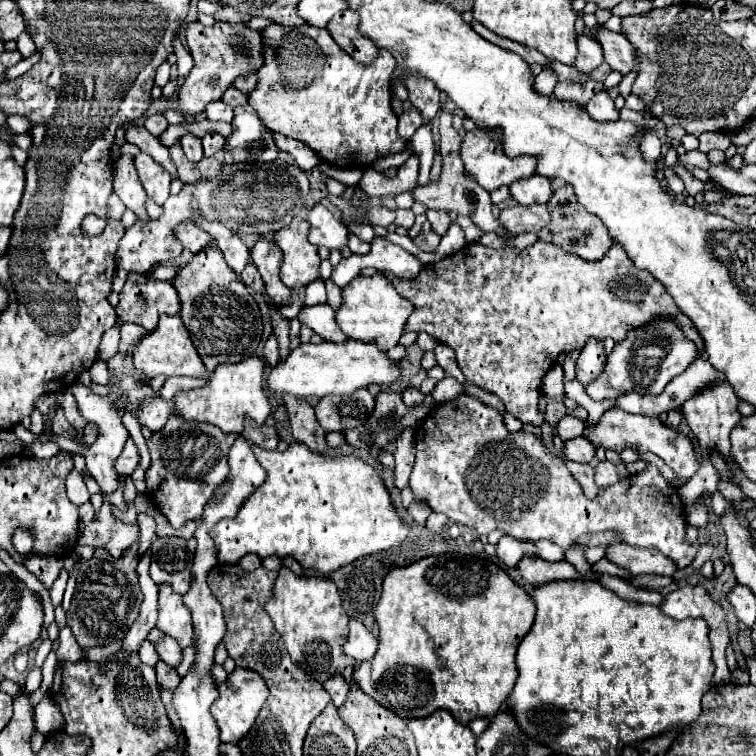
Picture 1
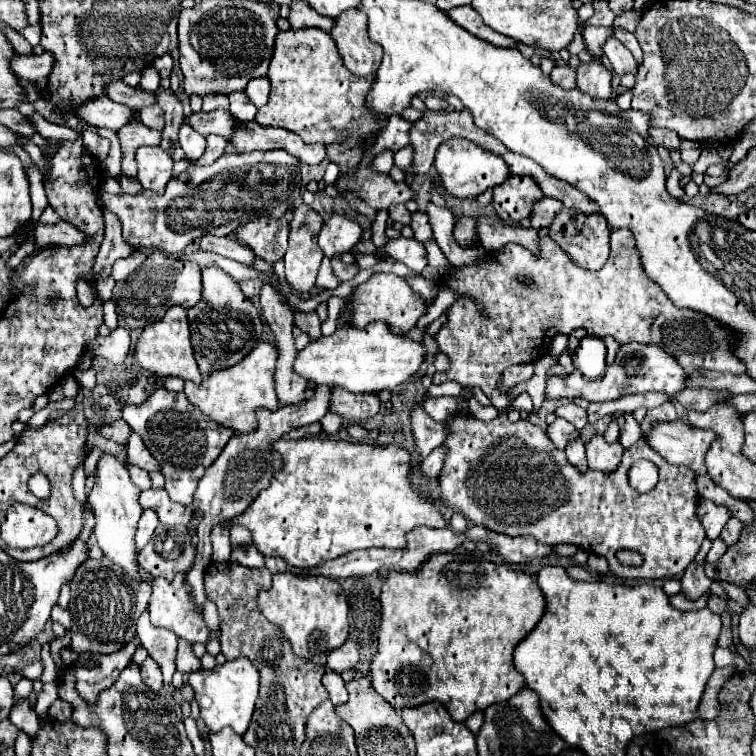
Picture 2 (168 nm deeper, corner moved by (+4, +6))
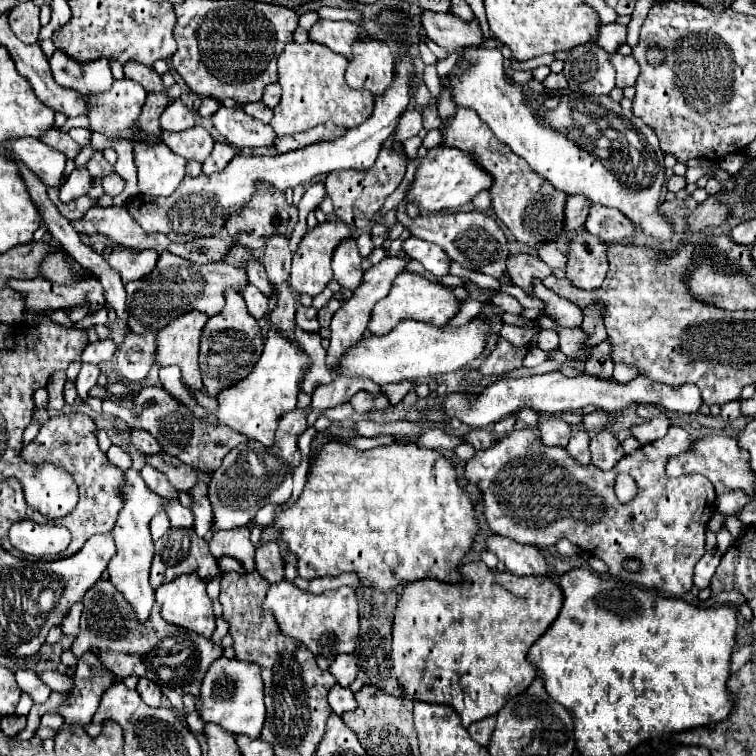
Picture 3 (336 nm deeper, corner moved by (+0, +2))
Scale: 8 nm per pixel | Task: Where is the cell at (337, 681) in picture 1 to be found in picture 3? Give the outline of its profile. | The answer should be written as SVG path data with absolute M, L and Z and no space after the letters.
M335 684L329 692L329 704L337 714L343 714L347 710L355 710L357 702L353 698L353 692L349 688L343 688L339 684Z

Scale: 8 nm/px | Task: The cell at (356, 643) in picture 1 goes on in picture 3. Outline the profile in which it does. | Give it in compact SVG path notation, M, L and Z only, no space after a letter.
M339 654L333 664L329 666L329 672L337 678L341 686L349 686L357 678L357 664L353 654Z

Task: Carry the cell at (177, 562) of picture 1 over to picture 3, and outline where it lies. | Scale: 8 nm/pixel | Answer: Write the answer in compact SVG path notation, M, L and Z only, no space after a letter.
M193 528L171 530L169 534L165 534L163 538L159 538L155 542L155 558L153 558L153 566L151 566L151 586L153 588L167 584L167 582L179 578L181 574L191 574L191 572L197 572L203 580L207 580L207 578L211 580L219 572L217 560L209 552L207 542L203 538L199 538Z

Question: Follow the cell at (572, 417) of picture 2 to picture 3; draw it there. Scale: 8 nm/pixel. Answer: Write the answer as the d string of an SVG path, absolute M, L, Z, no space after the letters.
M595 410L595 412L591 412L591 414L583 414L583 428L587 430L587 432L591 432L591 430L597 430L599 426L605 426L605 424L609 424L611 420L603 414L603 412L599 412L599 410Z

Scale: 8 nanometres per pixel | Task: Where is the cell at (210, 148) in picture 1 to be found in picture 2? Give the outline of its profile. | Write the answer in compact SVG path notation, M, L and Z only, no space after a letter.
M207 136L207 150L205 154L197 160L199 166L209 166L213 164L221 154L225 154L227 148L227 140L223 136Z

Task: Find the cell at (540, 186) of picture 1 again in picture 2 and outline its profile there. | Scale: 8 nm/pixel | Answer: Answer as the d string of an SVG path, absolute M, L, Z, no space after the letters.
M509 176L503 184L493 188L493 206L501 220L521 222L531 216L531 206L543 198L539 186L531 176Z

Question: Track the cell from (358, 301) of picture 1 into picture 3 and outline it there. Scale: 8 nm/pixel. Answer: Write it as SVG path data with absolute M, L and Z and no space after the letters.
M403 270L403 274L399 274L395 278L395 282L391 286L391 292L375 304L367 330L371 334L385 334L399 320L405 320L405 318L419 320L419 322L425 322L425 324L431 324L431 326L445 326L457 314L457 302L459 300L455 298L451 288L447 288L443 284L429 282L429 280L425 280L417 274L411 274L411 272Z

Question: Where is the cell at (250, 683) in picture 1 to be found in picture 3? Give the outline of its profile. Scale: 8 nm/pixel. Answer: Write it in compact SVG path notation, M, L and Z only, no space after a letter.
M215 660L203 676L201 684L203 698L203 722L213 722L231 734L247 734L249 738L259 738L259 730L265 722L265 704L263 704L263 680L259 666L253 662L241 660Z

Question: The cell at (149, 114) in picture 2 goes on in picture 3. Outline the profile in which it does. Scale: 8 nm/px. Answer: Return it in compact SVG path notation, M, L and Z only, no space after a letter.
M175 100L173 104L169 104L163 110L163 114L159 118L159 124L161 124L161 130L181 132L181 130L187 130L187 128L195 126L195 116L181 100Z

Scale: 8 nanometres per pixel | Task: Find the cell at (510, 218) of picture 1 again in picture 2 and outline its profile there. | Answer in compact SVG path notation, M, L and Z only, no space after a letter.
M543 198L543 200L535 202L533 216L531 216L531 226L535 230L549 228L553 218L559 214L559 208L563 208L563 204L559 200L555 200L555 198Z

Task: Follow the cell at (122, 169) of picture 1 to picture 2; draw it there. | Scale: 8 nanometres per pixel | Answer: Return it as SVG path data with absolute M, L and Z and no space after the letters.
M135 118L135 122L129 122L127 126L123 126L123 130L119 130L117 136L121 142L121 150L123 150L121 172L125 176L137 174L137 162L133 162L133 158L135 158L135 150L139 146L157 146L161 142L161 132L149 130L147 126L143 126L143 122L139 122L139 118Z

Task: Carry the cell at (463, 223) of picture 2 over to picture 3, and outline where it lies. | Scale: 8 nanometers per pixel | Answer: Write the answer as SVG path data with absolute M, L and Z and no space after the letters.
M403 200L397 208L397 220L415 238L441 246L447 252L447 256L451 260L459 262L463 268L477 270L477 272L489 274L493 278L499 278L501 274L505 274L505 260L509 254L507 238L491 216L487 216L483 212L449 212L449 214L431 214L431 216L411 218L405 214L405 206L407 206L407 202Z

